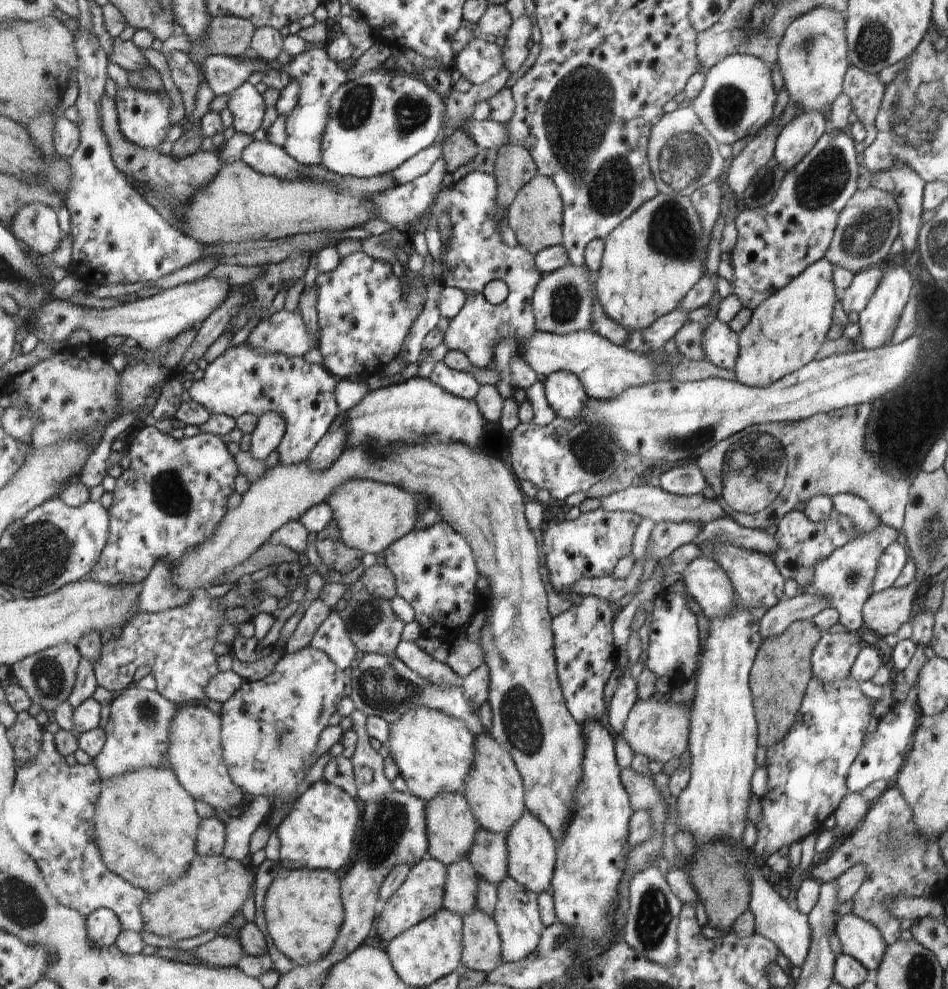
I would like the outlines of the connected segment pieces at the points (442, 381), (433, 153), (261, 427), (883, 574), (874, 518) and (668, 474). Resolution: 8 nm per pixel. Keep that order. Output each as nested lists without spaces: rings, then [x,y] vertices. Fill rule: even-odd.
[[[443,360],[436,362],[436,366],[434,366],[429,379],[434,384],[441,385],[446,392],[472,401],[475,400],[481,387],[472,374],[452,370],[444,364]]]
[[[432,144],[424,150],[420,150],[418,154],[411,156],[405,160],[398,168],[395,168],[390,173],[398,185],[413,182],[415,178],[426,174],[436,159],[442,156],[443,144]]]
[[[266,412],[257,418],[256,428],[251,432],[250,452],[256,460],[265,461],[285,436],[286,421],[276,412]]]
[[[894,542],[892,546],[884,552],[880,560],[877,576],[874,576],[873,588],[870,594],[892,587],[892,584],[896,582],[896,578],[900,576],[902,568],[904,568],[906,562],[908,562],[908,552],[909,549],[906,548],[906,545],[897,542]]]
[[[850,493],[838,494],[830,497],[835,512],[842,512],[853,520],[854,530],[859,534],[874,532],[883,522],[878,514],[870,508],[866,500]]]
[[[695,461],[685,466],[674,466],[674,468],[666,470],[659,478],[659,487],[664,492],[678,496],[701,494],[707,486],[704,475],[700,472],[700,468]]]

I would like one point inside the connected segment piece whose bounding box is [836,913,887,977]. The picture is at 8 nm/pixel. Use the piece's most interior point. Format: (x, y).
(859, 939)

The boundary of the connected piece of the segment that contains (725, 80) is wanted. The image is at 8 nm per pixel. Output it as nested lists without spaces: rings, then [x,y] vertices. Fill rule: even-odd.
[[[748,54],[726,56],[705,70],[705,75],[700,94],[690,104],[718,144],[734,144],[741,138],[756,134],[772,118],[776,91],[770,80],[770,70],[760,58]]]

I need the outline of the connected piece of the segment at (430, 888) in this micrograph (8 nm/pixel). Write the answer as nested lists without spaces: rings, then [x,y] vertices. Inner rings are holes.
[[[431,857],[422,859],[420,863],[410,867],[406,880],[384,904],[384,910],[378,915],[377,933],[386,942],[396,939],[403,931],[421,923],[436,914],[444,906],[442,896],[445,896],[446,865]]]

